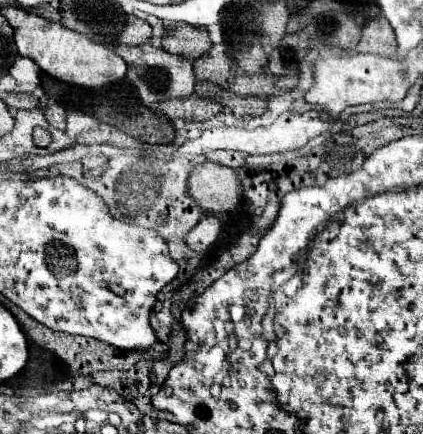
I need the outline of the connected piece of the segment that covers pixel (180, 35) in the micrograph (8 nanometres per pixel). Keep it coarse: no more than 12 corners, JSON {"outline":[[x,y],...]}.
{"outline":[[172,25],[162,49],[198,59],[212,43],[204,27]]}

